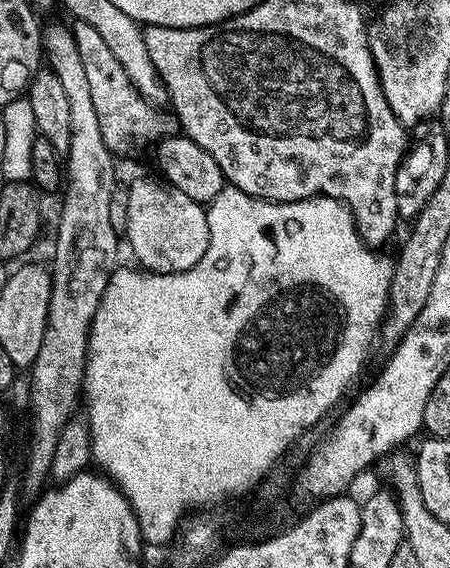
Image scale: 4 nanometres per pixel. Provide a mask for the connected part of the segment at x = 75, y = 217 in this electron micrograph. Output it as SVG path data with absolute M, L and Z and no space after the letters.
M65 24L51 25L42 30L43 52L50 72L57 75L57 83L61 83L69 102L69 151L65 154L65 192L63 210L59 213L59 230L55 233L55 258L49 262L52 279L52 293L49 295L48 321L45 327L41 351L36 361L29 368L31 376L31 438L27 441L27 462L21 472L21 489L31 499L38 498L44 492L51 476L53 454L57 451L57 439L61 439L61 431L65 423L76 416L75 404L80 404L83 392L83 376L87 366L87 344L91 334L93 315L97 315L97 307L105 295L105 287L109 287L109 279L114 275L119 257L120 234L113 231L109 220L109 199L113 199L113 191L117 184L115 178L116 158L111 148L101 139L101 123L97 123L97 111L93 108L93 98L89 91L89 82L81 64L81 55L77 52L77 43L73 39L70 28Z

